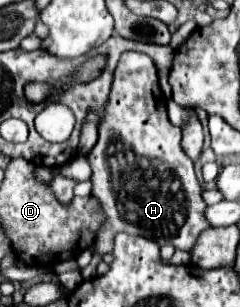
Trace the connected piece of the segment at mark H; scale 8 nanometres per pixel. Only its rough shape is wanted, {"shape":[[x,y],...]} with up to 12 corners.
{"shape":[[124,52],[86,154],[118,232],[188,252],[202,216],[154,60]]}

